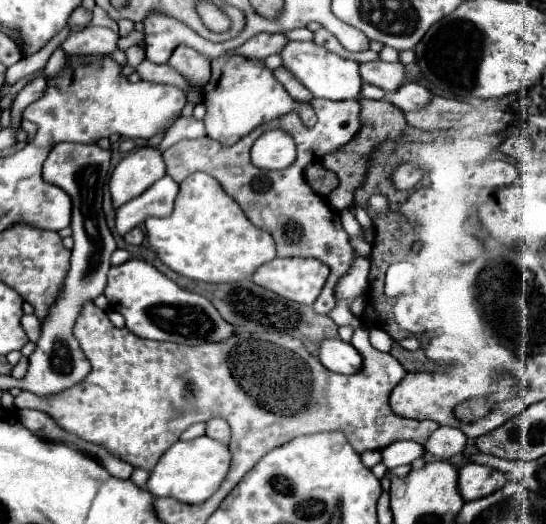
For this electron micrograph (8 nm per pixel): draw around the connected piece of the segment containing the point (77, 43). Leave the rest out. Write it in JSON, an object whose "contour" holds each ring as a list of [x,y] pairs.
{"contour":[[[87,27],[79,33],[71,33],[61,49],[67,55],[93,55],[111,53],[117,49],[119,35],[107,27]]]}

